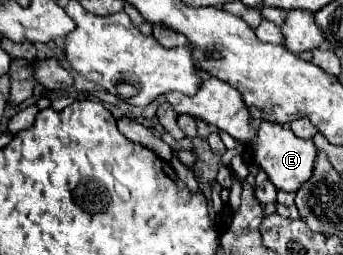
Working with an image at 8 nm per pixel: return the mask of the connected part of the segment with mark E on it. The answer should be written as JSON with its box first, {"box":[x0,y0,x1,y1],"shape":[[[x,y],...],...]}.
{"box":[255,122,317,192],"shape":[[[261,122],[255,138],[255,164],[269,176],[273,186],[283,192],[297,192],[305,180],[309,180],[313,172],[313,160],[317,156],[317,148],[311,140],[297,138],[289,126],[273,124],[273,122]]]}

